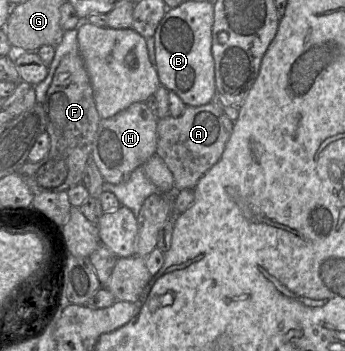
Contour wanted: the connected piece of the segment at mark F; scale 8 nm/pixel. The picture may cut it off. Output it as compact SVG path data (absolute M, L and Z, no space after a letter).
M70 52L62 58L42 105L46 113L46 133L50 138L50 150L42 160L27 161L16 172L33 195L68 191L82 183L85 165L88 158L92 157L93 141L101 117L95 105L89 75L79 52Z

